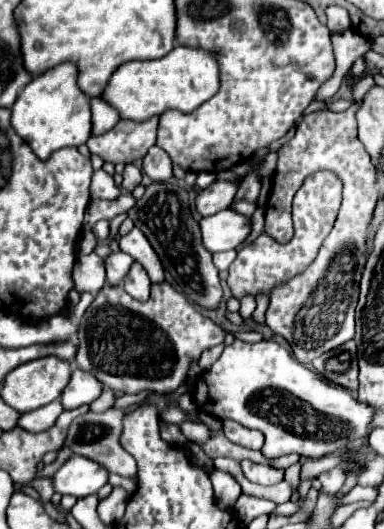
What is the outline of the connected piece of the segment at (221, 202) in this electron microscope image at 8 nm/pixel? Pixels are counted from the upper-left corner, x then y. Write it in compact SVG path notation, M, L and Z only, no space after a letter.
M213 181L207 189L197 191L195 211L201 217L209 217L209 215L215 215L217 211L223 211L231 207L235 191L237 191L237 185L229 181Z

